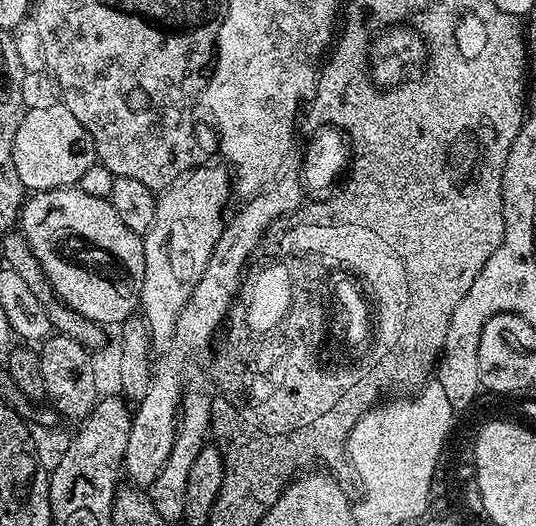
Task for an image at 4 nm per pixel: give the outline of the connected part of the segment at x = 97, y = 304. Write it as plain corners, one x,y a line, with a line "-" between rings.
78,185
36,191
24,198
21,230
29,241
37,261
41,261
45,277
49,277
60,301
69,305
69,309
100,325
122,325
140,310
139,294
145,281
143,240
137,233
133,233
133,229
129,229
129,225
125,225
125,221
121,221
121,216
117,209
113,209
110,199
93,197
81,190

